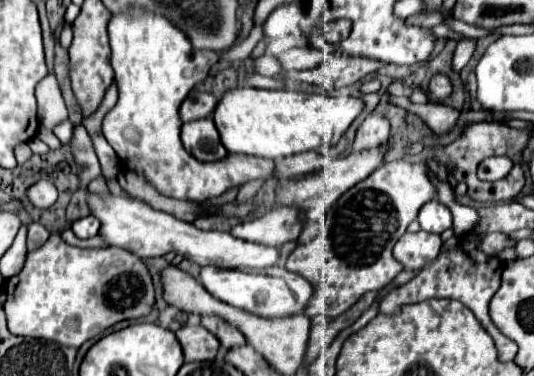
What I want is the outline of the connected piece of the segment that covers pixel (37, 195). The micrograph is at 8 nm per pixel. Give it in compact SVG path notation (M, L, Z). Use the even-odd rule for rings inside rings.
M40 180L40 182L36 182L34 186L28 188L28 198L38 208L50 208L58 198L58 190L52 182Z

